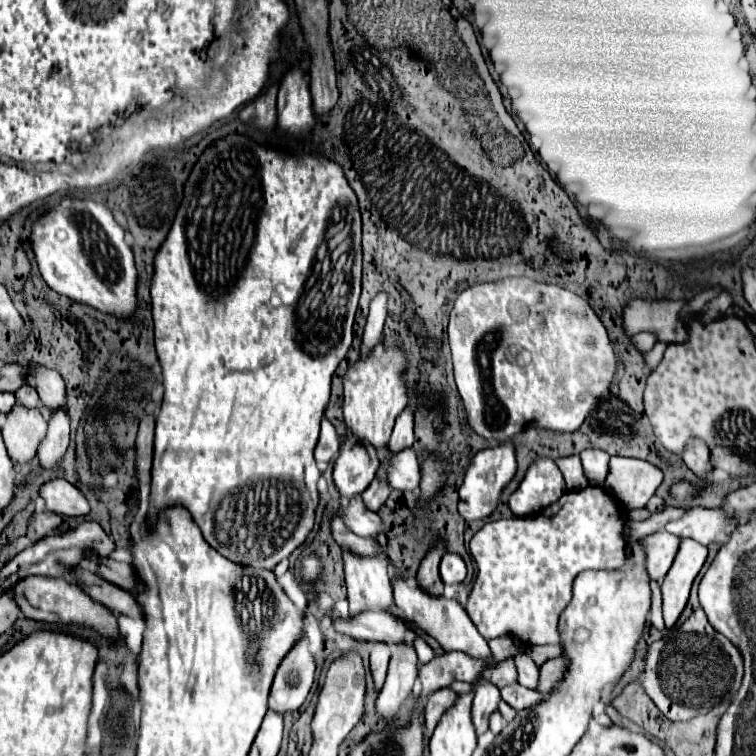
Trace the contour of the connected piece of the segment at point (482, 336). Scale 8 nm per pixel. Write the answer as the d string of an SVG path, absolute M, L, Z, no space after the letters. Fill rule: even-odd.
M505 278L461 292L449 320L449 346L469 424L487 440L507 440L529 426L551 426L555 432L579 430L611 386L617 370L611 340L595 310L565 288L537 284L529 278Z

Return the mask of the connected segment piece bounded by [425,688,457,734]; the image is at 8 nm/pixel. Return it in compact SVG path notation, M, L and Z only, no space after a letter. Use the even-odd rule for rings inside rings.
M441 688L437 692L433 692L427 698L427 706L425 706L425 728L427 734L431 734L437 726L437 720L457 702L457 694L449 688Z

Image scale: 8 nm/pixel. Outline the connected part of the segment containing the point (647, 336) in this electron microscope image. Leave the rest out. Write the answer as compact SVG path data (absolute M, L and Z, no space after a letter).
M639 332L633 336L633 342L641 352L649 352L657 344L657 336L653 332Z

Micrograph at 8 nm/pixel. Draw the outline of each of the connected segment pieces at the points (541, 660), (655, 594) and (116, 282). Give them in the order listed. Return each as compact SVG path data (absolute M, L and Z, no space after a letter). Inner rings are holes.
M557 644L557 646L537 646L537 648L529 648L529 656L533 658L533 662L537 666L541 666L541 664L545 664L551 658L563 656L563 646Z
M651 580L651 610L649 610L649 622L659 628L660 631L665 630L663 616L661 616L661 588L657 582Z
M63 198L57 208L33 224L31 244L41 276L49 288L101 312L105 310L115 316L129 316L133 300L137 300L137 270L133 252L123 236L123 228L103 204L93 200Z

